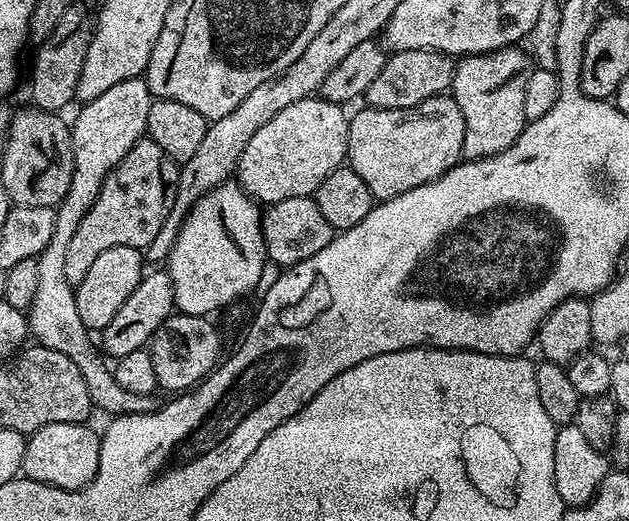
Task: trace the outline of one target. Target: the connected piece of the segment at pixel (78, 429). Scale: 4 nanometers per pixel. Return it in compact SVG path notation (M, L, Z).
M54 423L26 436L25 461L22 474L50 487L79 491L94 481L99 464L101 435L87 423Z

